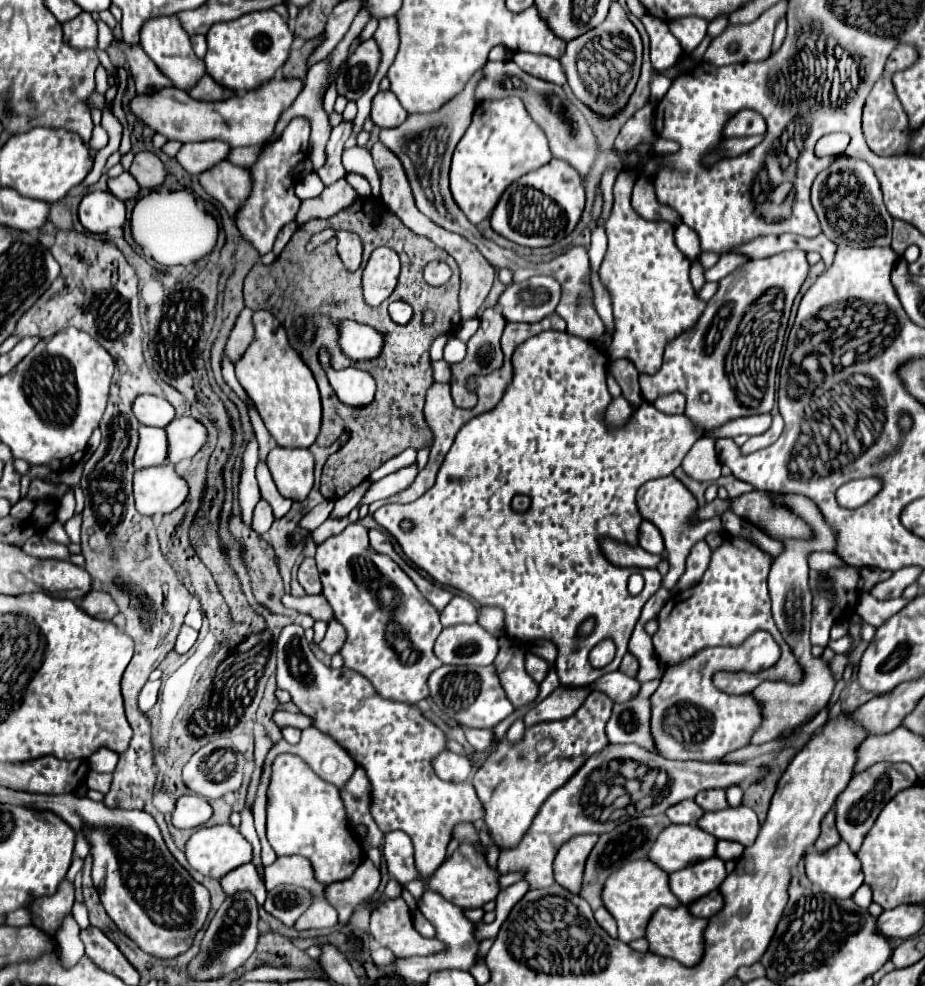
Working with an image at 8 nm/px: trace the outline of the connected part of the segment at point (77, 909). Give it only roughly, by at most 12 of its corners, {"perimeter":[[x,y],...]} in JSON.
{"perimeter":[[83,902],[73,904],[73,918],[81,930],[89,926]]}

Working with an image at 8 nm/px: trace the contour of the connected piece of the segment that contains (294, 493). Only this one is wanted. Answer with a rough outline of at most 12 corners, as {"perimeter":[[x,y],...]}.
{"perimeter":[[309,450],[269,452],[267,466],[285,498],[313,488]]}

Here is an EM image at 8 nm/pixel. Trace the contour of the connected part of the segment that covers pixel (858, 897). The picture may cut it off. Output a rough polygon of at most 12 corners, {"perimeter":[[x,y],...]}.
{"perimeter":[[869,884],[853,894],[857,906],[867,908],[873,902]]}

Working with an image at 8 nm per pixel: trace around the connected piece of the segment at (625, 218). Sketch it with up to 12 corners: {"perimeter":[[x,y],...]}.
{"perimeter":[[617,176],[599,266],[611,360],[639,374],[701,318],[673,226],[631,208]]}

